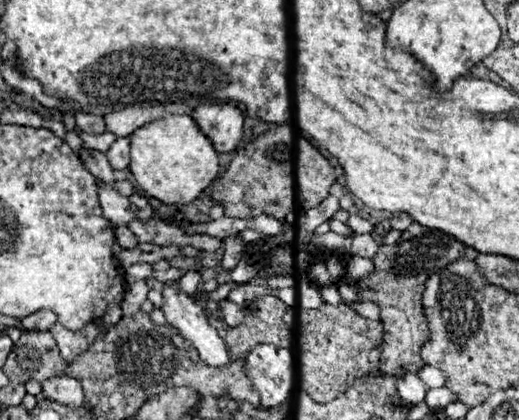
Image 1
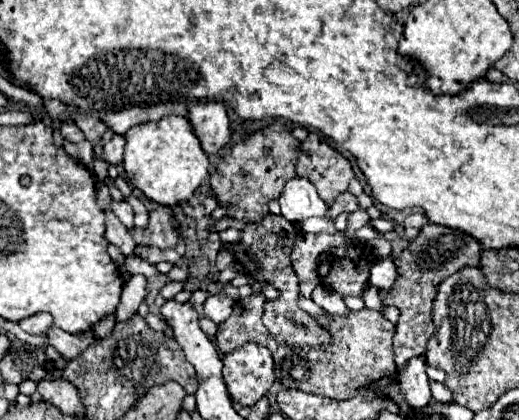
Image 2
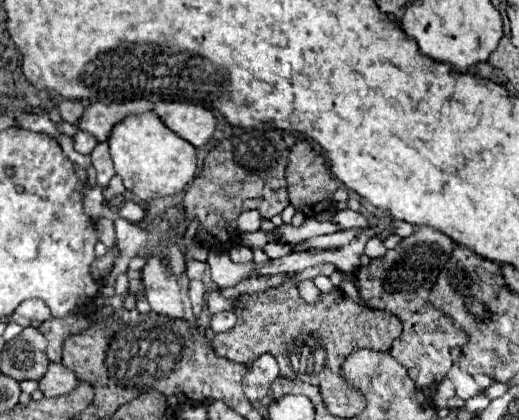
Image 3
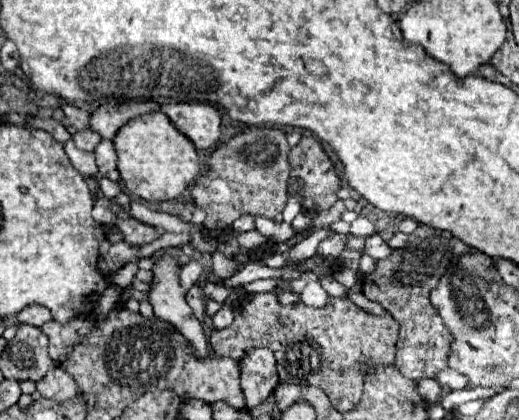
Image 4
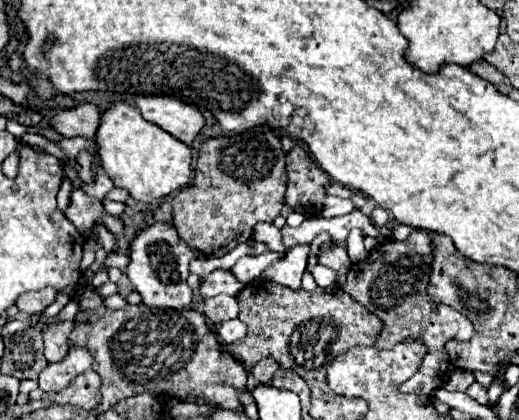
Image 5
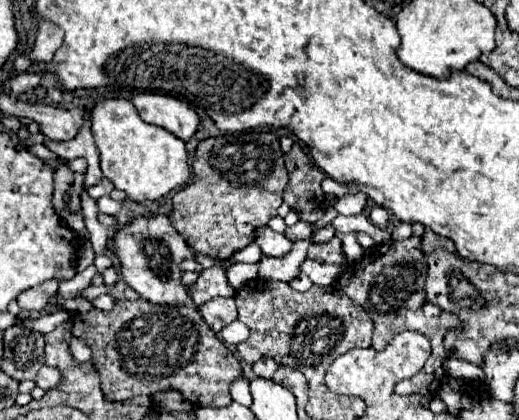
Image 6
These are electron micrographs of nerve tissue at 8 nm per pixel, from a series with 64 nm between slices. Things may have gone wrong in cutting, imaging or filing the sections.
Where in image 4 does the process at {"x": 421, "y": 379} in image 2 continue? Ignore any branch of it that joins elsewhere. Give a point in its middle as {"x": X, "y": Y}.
{"x": 429, "y": 388}

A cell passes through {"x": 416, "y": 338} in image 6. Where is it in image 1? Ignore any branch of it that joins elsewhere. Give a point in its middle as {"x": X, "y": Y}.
{"x": 375, "y": 397}

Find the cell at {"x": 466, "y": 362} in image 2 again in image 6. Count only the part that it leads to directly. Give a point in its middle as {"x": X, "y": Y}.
{"x": 493, "y": 303}

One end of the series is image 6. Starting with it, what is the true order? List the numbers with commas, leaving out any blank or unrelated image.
6, 5, 3, 4, 1, 2

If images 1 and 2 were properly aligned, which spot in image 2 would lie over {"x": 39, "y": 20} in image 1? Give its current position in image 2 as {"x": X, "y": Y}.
{"x": 35, "y": 20}

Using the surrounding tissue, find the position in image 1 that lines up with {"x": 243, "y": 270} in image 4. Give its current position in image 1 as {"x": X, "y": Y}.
{"x": 253, "y": 271}

